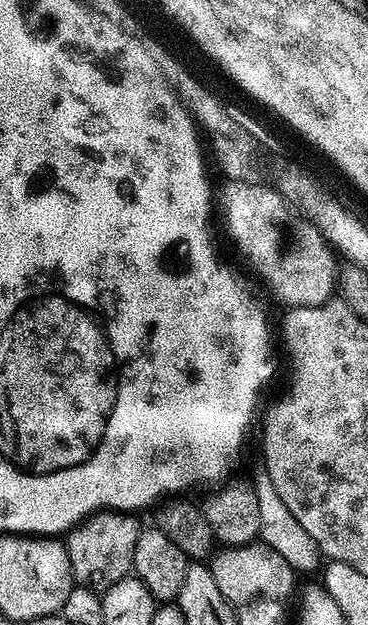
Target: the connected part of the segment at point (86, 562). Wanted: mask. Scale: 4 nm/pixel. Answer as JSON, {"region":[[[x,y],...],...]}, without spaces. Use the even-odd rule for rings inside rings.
{"region":[[[99,511],[78,522],[65,534],[64,544],[68,551],[70,569],[77,584],[95,591],[105,591],[131,576],[134,567],[136,539],[140,524],[130,511]]]}

